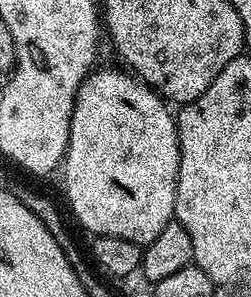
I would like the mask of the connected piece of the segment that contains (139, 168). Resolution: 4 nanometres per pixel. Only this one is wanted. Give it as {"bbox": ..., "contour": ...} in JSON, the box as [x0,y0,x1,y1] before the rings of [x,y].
{"bbox":[63,68,179,247],"contour":[[[124,68],[99,69],[90,72],[75,99],[69,124],[69,145],[63,162],[65,197],[78,223],[90,229],[90,234],[131,239],[131,243],[144,247],[175,217],[173,208],[179,175],[175,113],[160,93],[132,72]]]}

